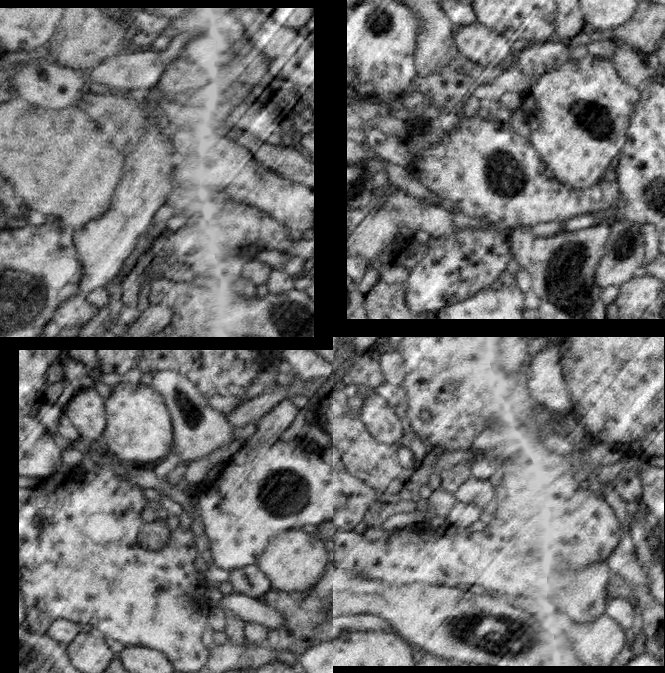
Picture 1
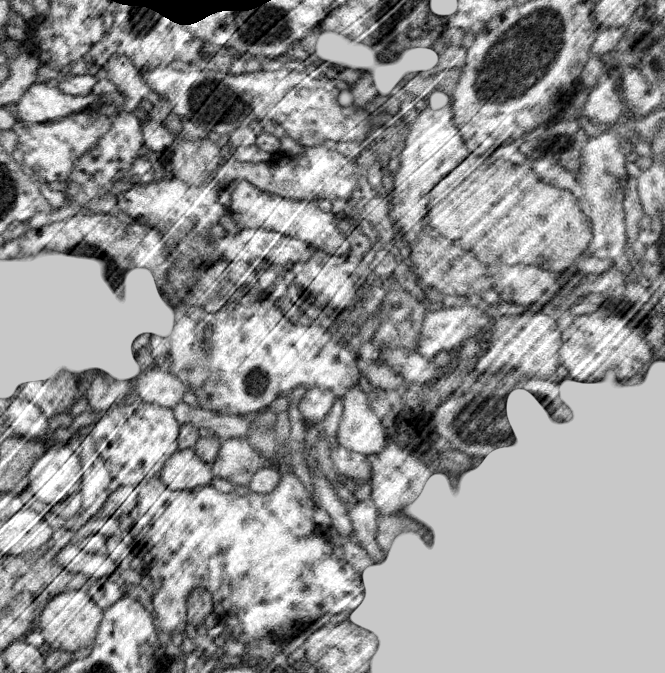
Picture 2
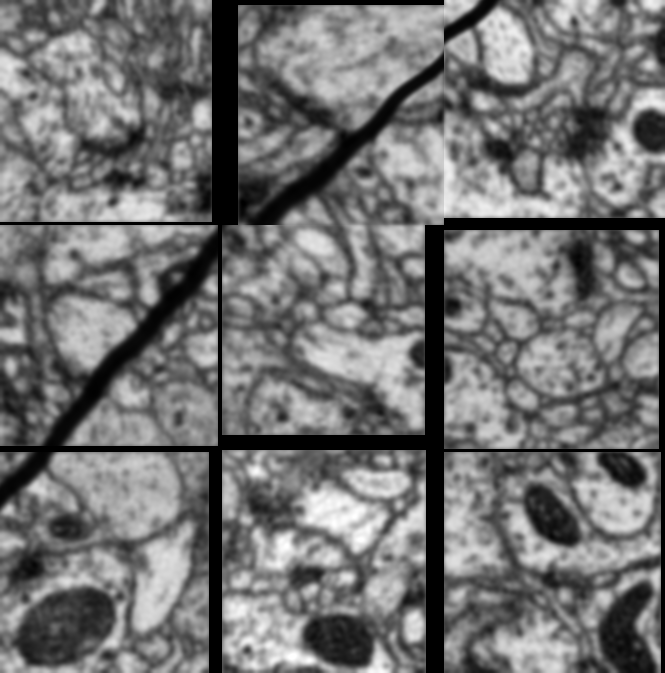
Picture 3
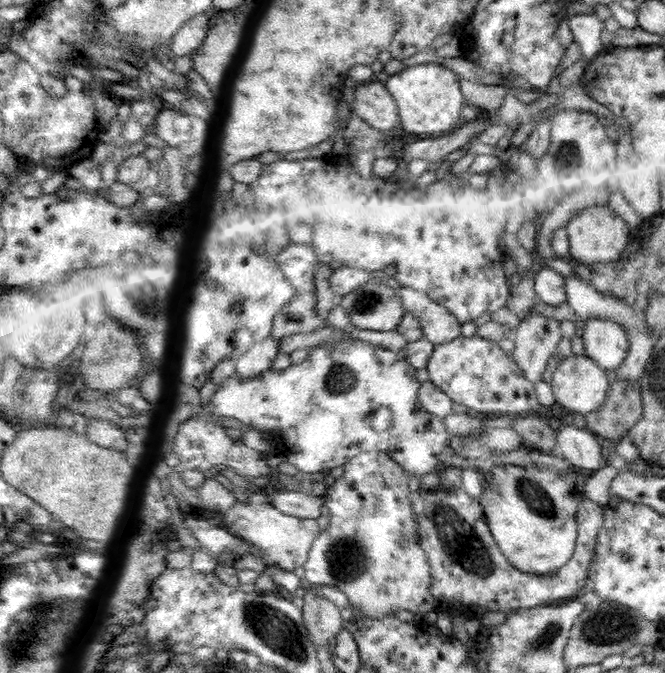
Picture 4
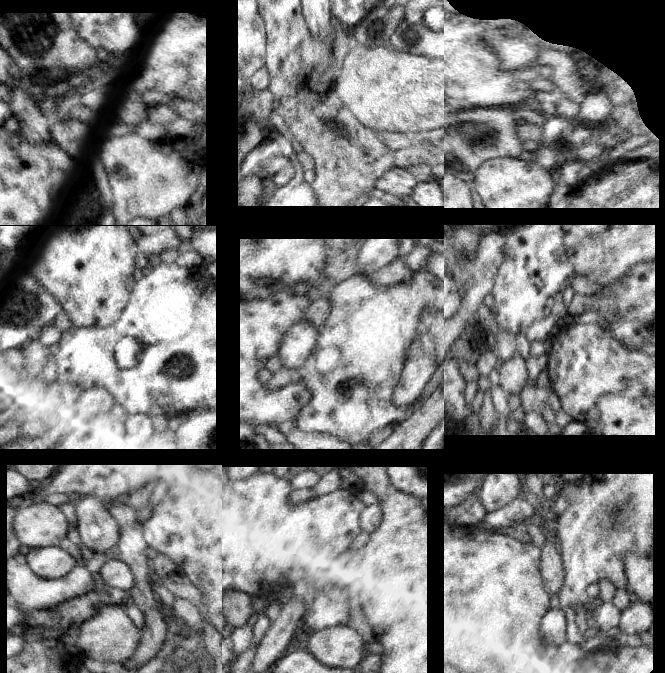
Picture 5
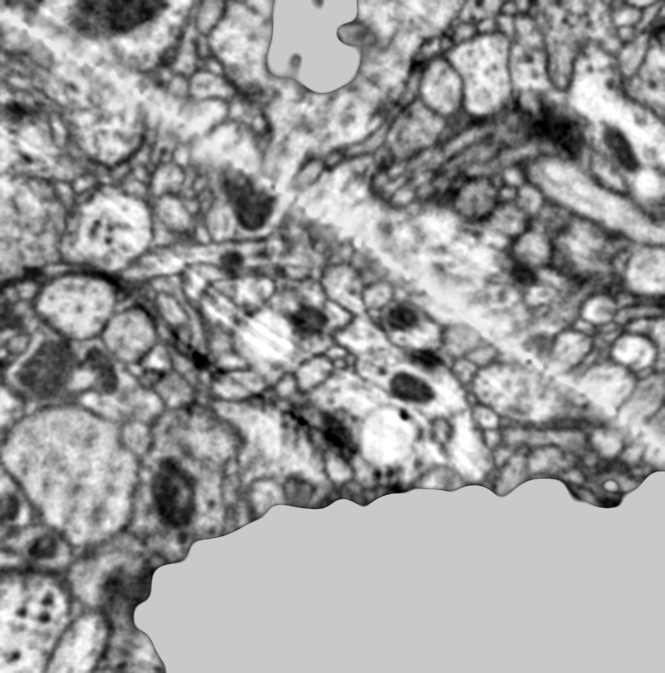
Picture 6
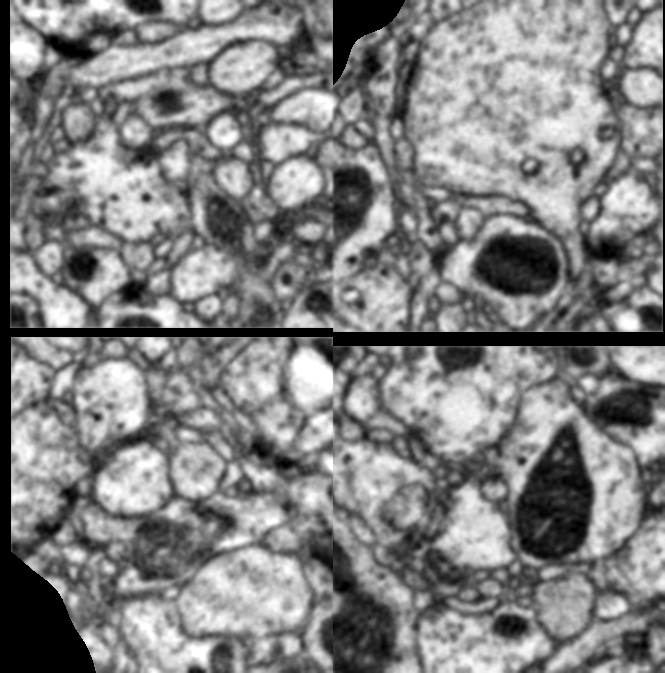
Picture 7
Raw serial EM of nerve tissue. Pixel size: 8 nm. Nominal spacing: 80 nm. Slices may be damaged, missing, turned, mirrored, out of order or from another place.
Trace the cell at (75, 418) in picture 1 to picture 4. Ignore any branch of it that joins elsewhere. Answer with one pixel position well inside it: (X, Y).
(375, 104)

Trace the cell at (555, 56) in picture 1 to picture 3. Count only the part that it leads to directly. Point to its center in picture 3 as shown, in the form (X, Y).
(560, 415)

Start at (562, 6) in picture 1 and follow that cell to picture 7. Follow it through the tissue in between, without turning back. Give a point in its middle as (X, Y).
(233, 174)

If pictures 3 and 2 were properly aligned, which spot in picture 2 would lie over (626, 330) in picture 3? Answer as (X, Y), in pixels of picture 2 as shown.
(83, 497)

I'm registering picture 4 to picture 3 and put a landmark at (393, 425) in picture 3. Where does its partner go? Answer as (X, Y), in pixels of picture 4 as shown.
(299, 464)

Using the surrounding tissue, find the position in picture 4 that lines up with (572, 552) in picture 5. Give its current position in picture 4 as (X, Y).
(159, 31)

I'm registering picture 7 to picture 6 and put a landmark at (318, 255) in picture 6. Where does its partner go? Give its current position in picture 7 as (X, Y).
(628, 264)

